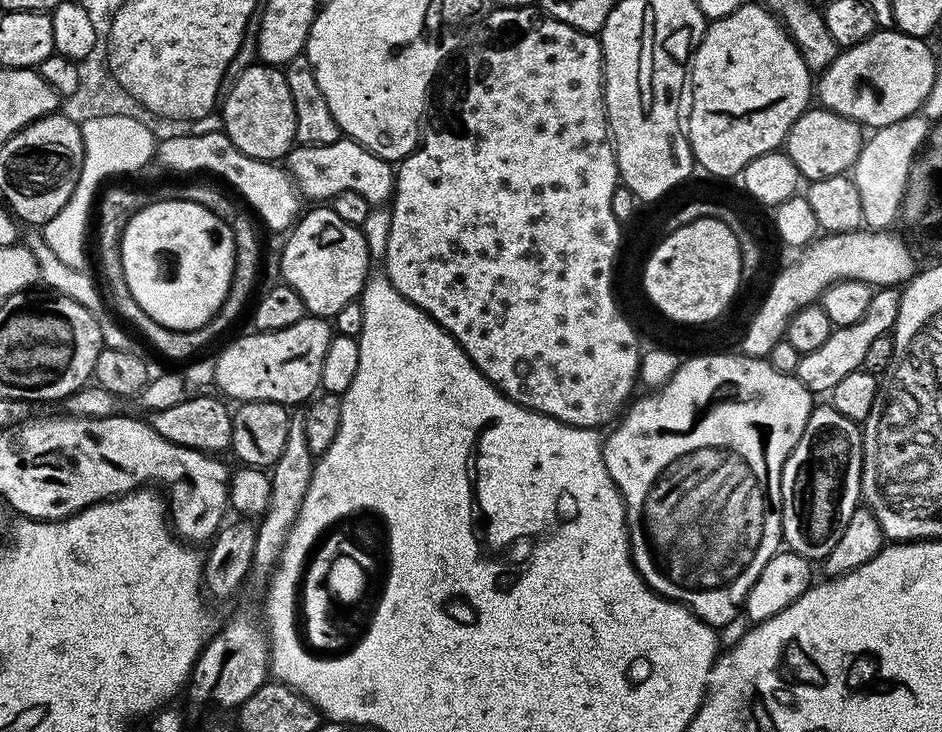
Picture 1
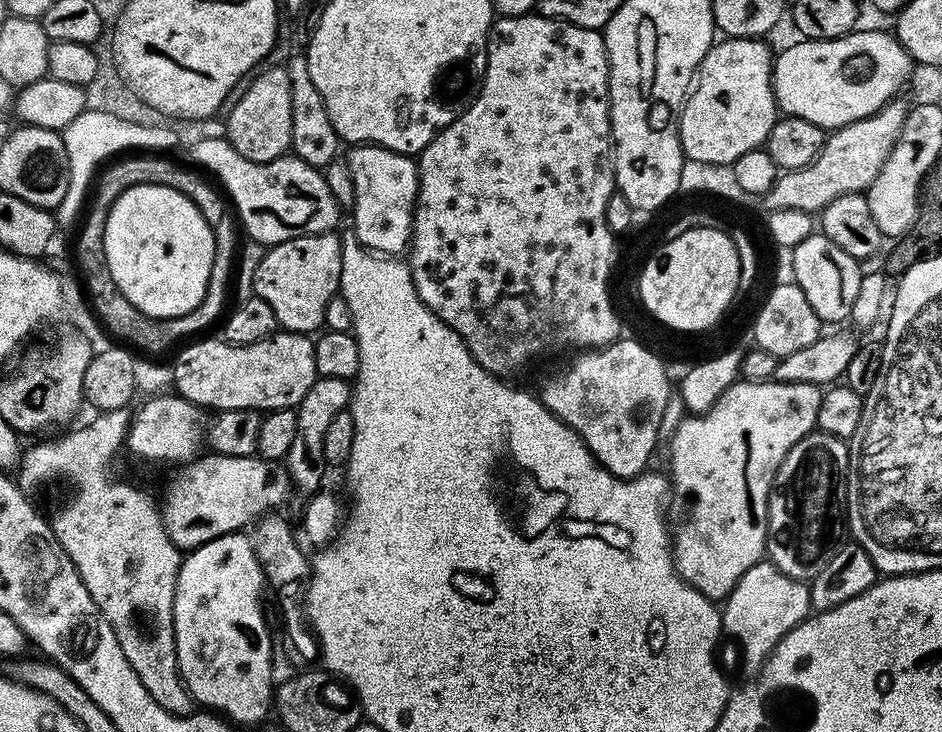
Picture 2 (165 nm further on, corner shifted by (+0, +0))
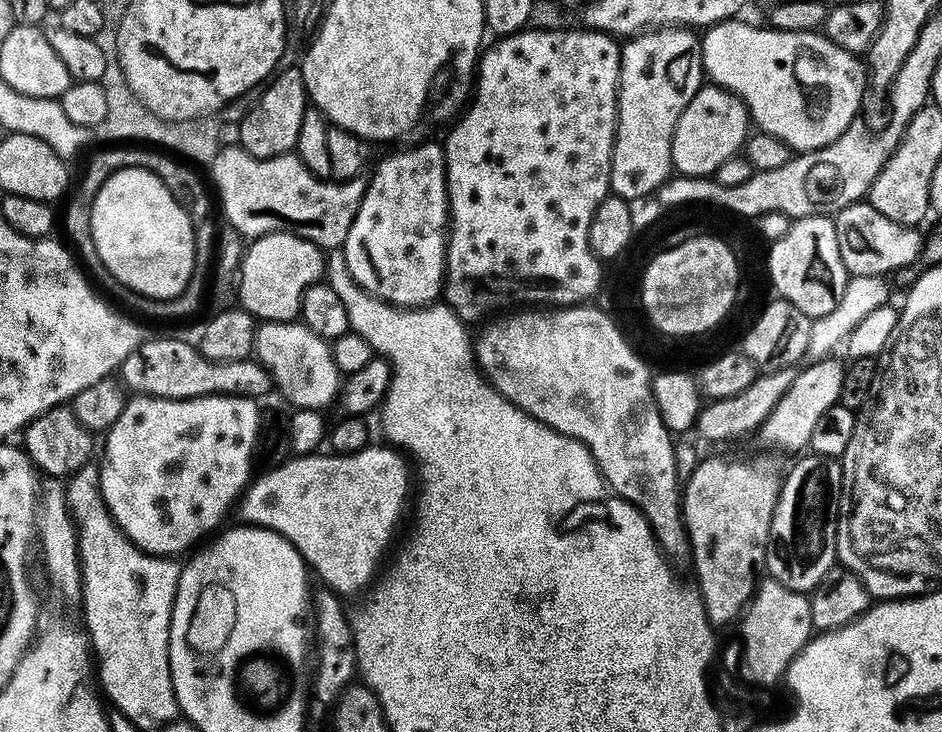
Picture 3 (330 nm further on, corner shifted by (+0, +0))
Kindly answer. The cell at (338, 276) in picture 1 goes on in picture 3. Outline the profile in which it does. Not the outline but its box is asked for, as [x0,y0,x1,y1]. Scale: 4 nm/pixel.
[235,232,326,322]

